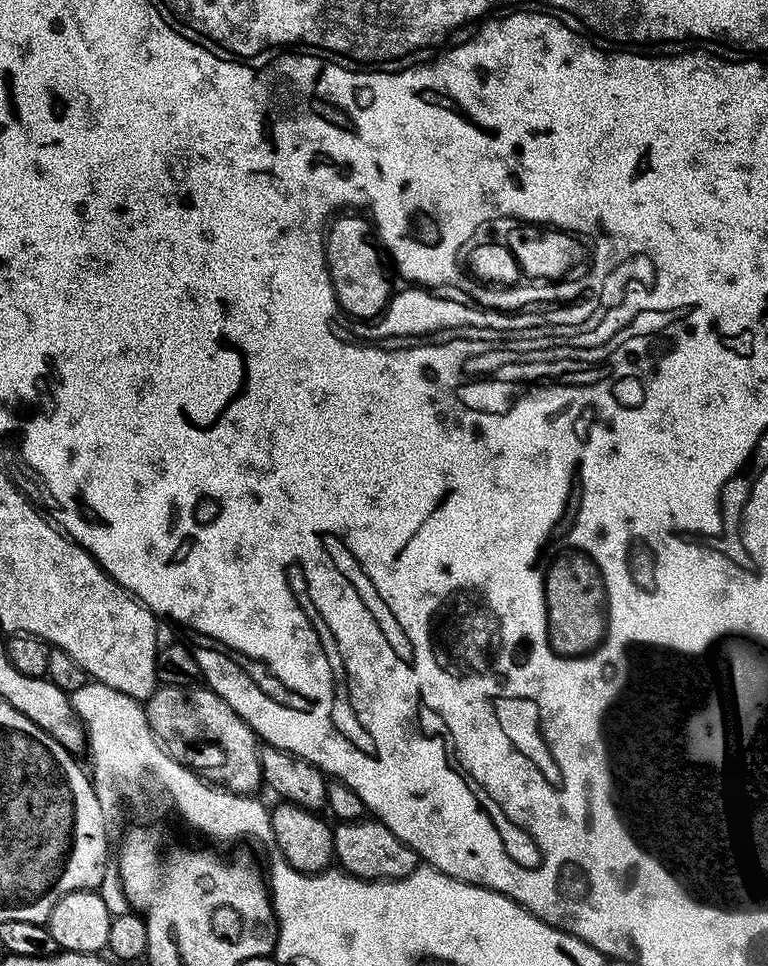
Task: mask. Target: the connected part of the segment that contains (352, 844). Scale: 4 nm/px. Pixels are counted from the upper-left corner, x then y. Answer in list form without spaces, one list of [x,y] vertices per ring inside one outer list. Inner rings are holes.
[[[361,818],[337,823],[332,830],[332,850],[335,863],[349,876],[357,876],[359,880],[401,880],[414,874],[422,864],[419,854],[414,849],[406,846],[406,842],[398,838],[398,834],[391,832],[382,821],[375,818]]]

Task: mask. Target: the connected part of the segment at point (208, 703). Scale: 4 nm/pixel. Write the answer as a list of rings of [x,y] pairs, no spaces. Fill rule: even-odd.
[[[167,686],[157,687],[156,691],[152,693],[152,697],[144,704],[144,713],[148,719],[148,725],[150,730],[154,734],[154,738],[163,748],[164,753],[170,758],[174,758],[182,766],[192,769],[197,776],[203,778],[207,783],[217,787],[225,788],[227,792],[238,792],[241,794],[252,794],[257,790],[256,787],[261,787],[262,781],[260,779],[260,749],[261,745],[258,743],[258,737],[255,732],[252,731],[250,725],[247,724],[244,719],[238,714],[234,714],[234,710],[230,710],[230,706],[226,706],[226,702],[222,698],[218,698],[218,694],[213,692],[211,688],[207,686],[197,686],[195,688],[170,688]]]

